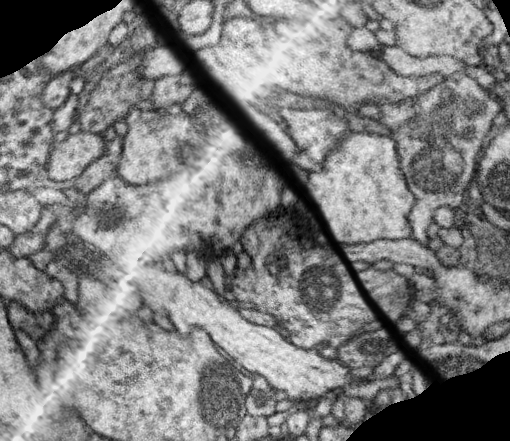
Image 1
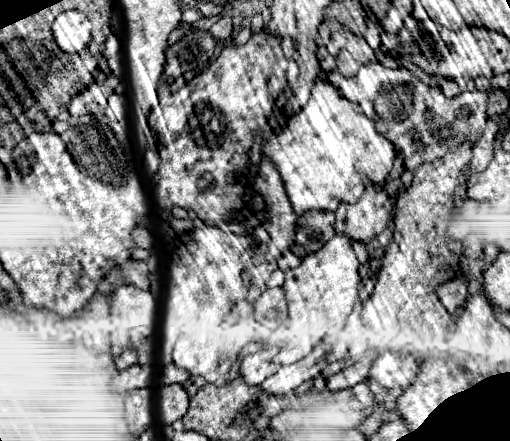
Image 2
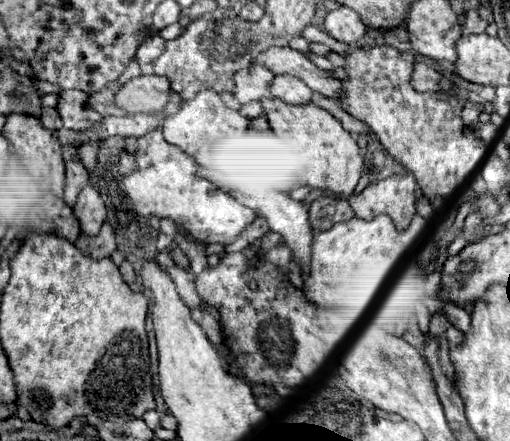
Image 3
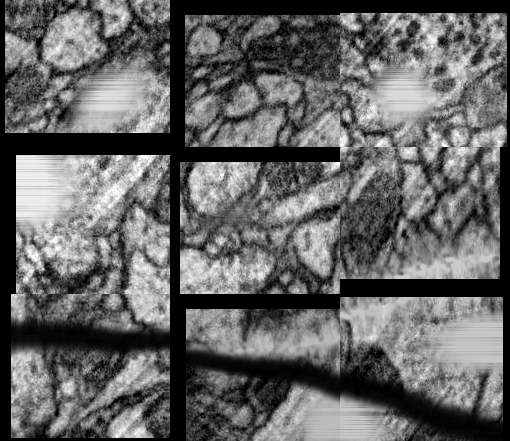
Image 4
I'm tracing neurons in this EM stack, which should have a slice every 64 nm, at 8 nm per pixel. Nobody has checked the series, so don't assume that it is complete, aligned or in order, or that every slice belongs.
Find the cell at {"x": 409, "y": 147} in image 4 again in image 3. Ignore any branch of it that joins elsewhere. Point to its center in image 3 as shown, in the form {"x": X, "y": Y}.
{"x": 88, "y": 153}

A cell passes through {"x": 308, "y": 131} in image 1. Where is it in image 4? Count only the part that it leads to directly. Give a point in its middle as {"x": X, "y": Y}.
{"x": 144, "y": 231}

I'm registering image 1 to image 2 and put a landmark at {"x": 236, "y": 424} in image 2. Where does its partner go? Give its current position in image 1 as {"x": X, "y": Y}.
{"x": 118, "y": 75}

